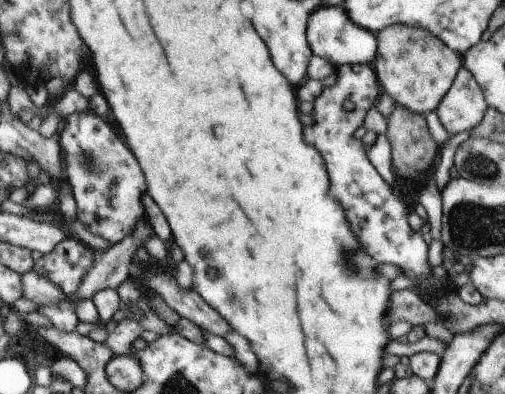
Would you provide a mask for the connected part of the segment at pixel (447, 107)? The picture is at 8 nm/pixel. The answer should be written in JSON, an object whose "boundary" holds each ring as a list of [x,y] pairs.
{"boundary":[[[461,66],[434,112],[441,126],[453,136],[457,132],[471,131],[481,122],[486,108],[479,85],[471,73]]]}

